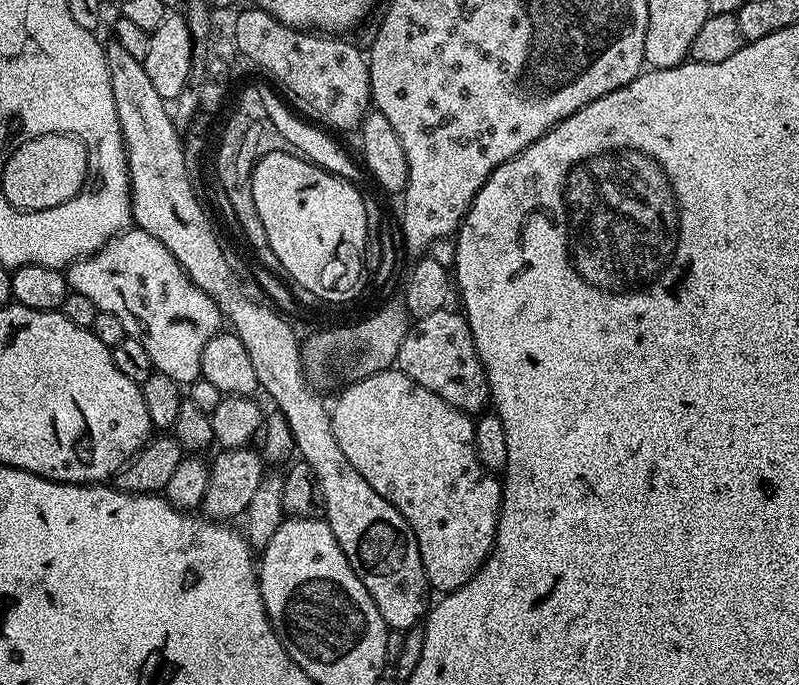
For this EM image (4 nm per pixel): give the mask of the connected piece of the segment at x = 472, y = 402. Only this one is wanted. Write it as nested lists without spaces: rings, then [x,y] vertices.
[[[442,307],[434,314],[419,317],[409,327],[396,355],[396,364],[399,371],[438,394],[438,398],[450,402],[450,406],[469,414],[480,414],[490,400],[488,376],[478,358],[468,319],[459,311],[448,311],[447,307]]]

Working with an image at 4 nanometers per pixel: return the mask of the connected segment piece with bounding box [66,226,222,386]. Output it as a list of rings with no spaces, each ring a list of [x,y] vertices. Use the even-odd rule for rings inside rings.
[[[132,226],[121,231],[119,235],[111,236],[94,254],[75,260],[66,269],[68,287],[71,291],[83,294],[94,302],[97,310],[114,314],[118,322],[122,322],[127,335],[138,338],[146,354],[150,354],[150,362],[155,371],[174,378],[181,386],[187,386],[201,379],[202,350],[206,350],[206,342],[214,338],[222,328],[220,307],[182,270],[182,266],[154,238],[154,234],[146,234],[142,229]]]

